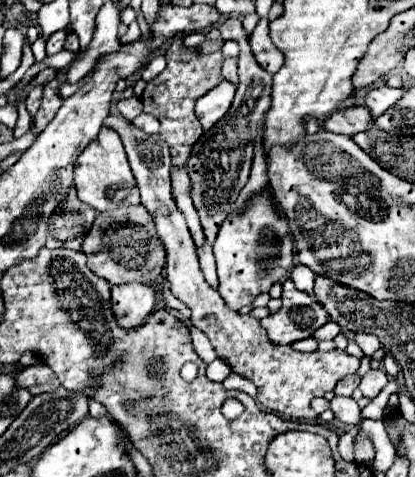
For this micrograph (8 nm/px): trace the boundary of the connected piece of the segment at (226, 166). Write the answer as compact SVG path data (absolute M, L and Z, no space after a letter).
M230 17L220 27L221 37L225 40L238 41L240 55L238 55L238 87L230 111L210 129L206 131L196 143L194 153L188 159L188 175L190 175L190 191L194 207L200 215L200 223L206 235L206 241L214 245L218 229L222 221L230 215L232 205L238 199L240 189L246 185L250 175L250 165L254 157L254 141L258 133L258 123L262 123L268 107L270 107L270 89L272 89L272 75L266 73L254 59L248 35L242 29L242 19Z

